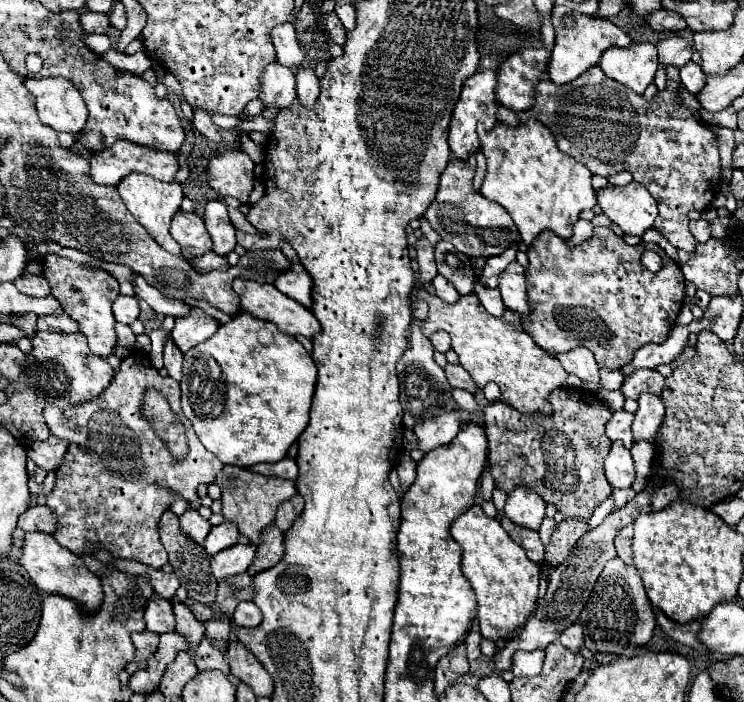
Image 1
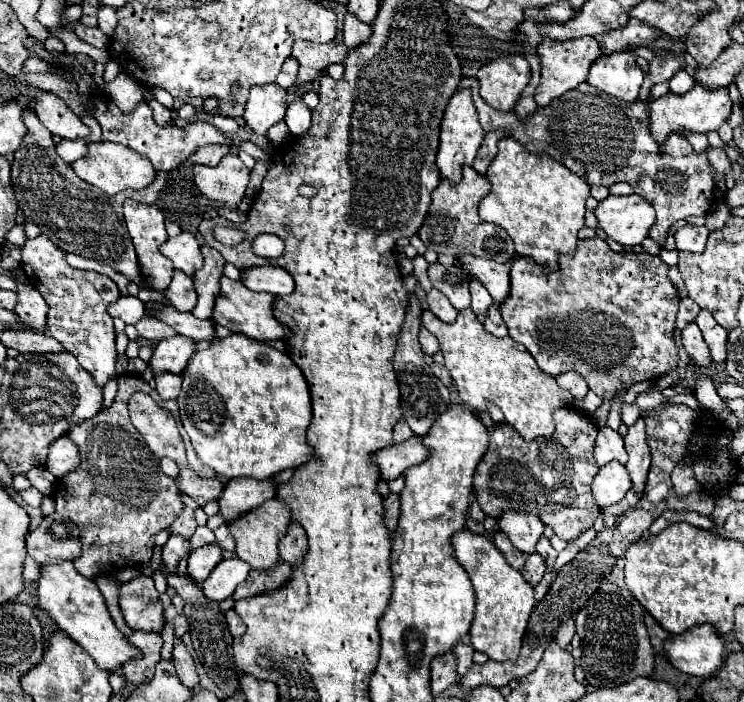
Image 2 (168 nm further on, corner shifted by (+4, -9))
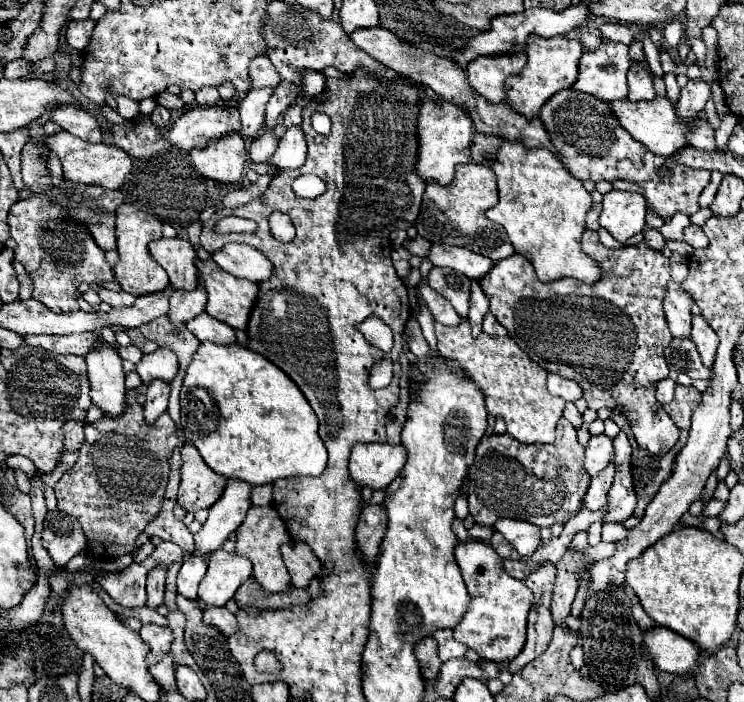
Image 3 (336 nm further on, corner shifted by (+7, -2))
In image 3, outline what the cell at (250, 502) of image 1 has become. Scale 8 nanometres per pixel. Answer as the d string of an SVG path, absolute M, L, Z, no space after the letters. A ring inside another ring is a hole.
M251 506L243 524L237 528L237 538L235 538L237 554L251 560L255 580L269 592L283 592L291 582L291 576L289 576L289 572L283 564L281 552L279 552L279 546L285 542L293 542L293 540L285 528L281 516L277 514L277 510L273 506Z

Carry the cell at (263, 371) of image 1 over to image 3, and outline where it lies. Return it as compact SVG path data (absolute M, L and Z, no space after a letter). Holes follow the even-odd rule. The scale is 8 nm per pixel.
M213 342L199 344L199 348L193 356L193 362L187 368L183 388L181 388L181 426L183 426L187 440L199 450L199 454L207 462L207 466L225 478L241 478L241 480L257 486L257 484L267 484L267 482L275 482L279 478L289 478L289 476L319 476L327 468L327 448L323 446L323 442L317 434L319 420L317 420L315 412L311 410L309 402L305 400L305 396L301 396L301 390L297 388L297 384L293 384L293 380L289 380L285 376L285 372L275 368L273 362L265 360L265 356L261 356L259 352L249 352L249 348L245 348L241 344L229 344L229 346L213 344Z

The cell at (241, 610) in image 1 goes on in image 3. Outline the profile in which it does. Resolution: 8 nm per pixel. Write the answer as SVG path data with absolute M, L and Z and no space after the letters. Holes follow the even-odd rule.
M207 606L205 608L205 618L207 624L217 626L225 636L231 636L237 630L237 618L231 614L227 608L217 608L217 606Z

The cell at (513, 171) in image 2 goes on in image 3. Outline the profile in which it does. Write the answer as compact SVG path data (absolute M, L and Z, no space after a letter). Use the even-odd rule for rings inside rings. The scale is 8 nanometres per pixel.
M509 140L497 150L491 168L497 176L499 202L485 216L507 230L515 252L533 264L537 278L553 282L569 276L593 284L599 278L599 266L579 246L585 214L591 208L591 194L583 188L583 182L573 178L553 152L545 152L545 148L521 148L521 144L509 144Z

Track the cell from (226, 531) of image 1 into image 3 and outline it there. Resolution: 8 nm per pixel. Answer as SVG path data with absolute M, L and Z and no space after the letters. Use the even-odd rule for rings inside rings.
M187 556L177 574L177 592L185 598L197 598L197 586L207 572L207 560L203 556Z

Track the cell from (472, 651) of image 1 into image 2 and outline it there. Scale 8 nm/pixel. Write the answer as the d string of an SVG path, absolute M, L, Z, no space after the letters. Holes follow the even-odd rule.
M464 637L452 651L454 651L456 663L458 663L458 665L456 665L456 671L458 671L460 677L464 677L466 671L472 667L472 655L474 655L474 649L472 649L472 645L470 645L470 639Z

